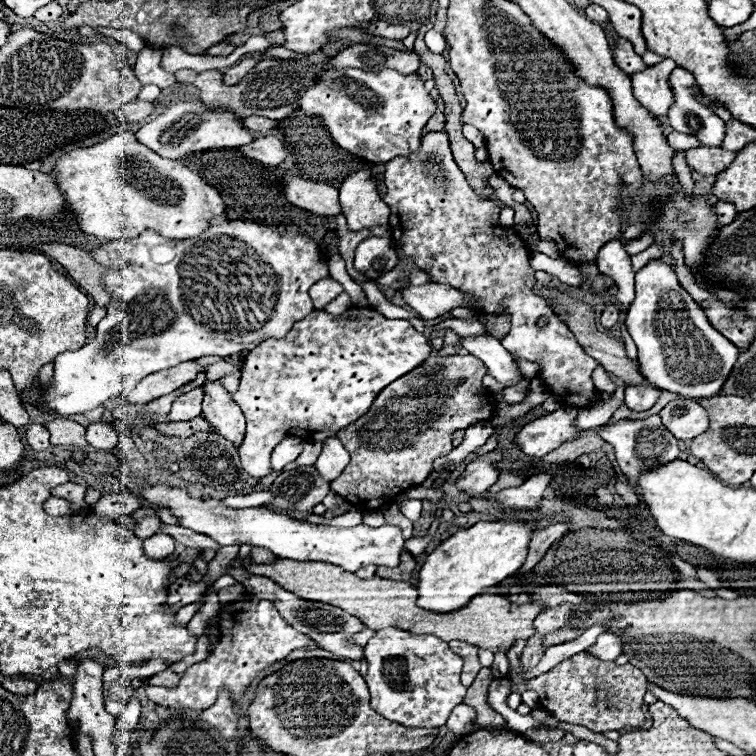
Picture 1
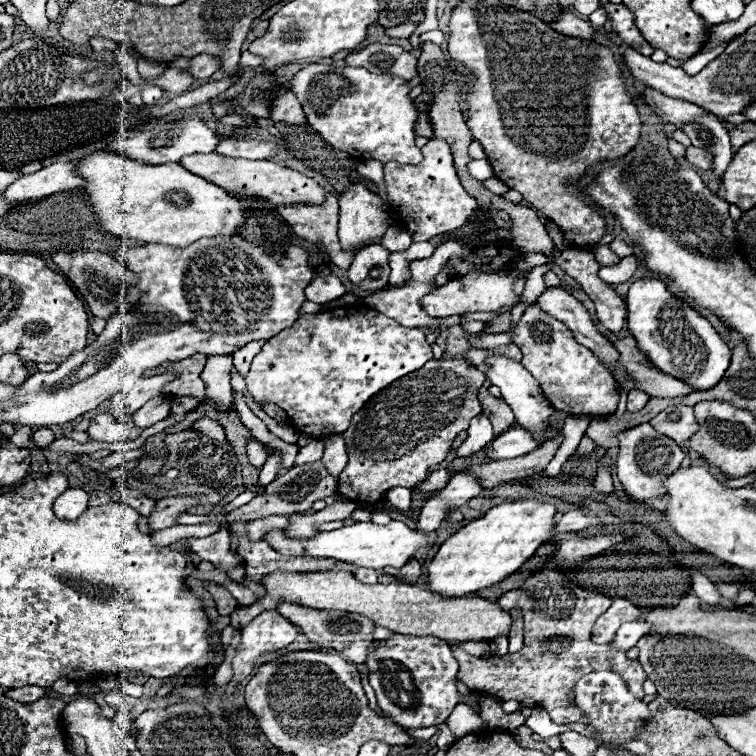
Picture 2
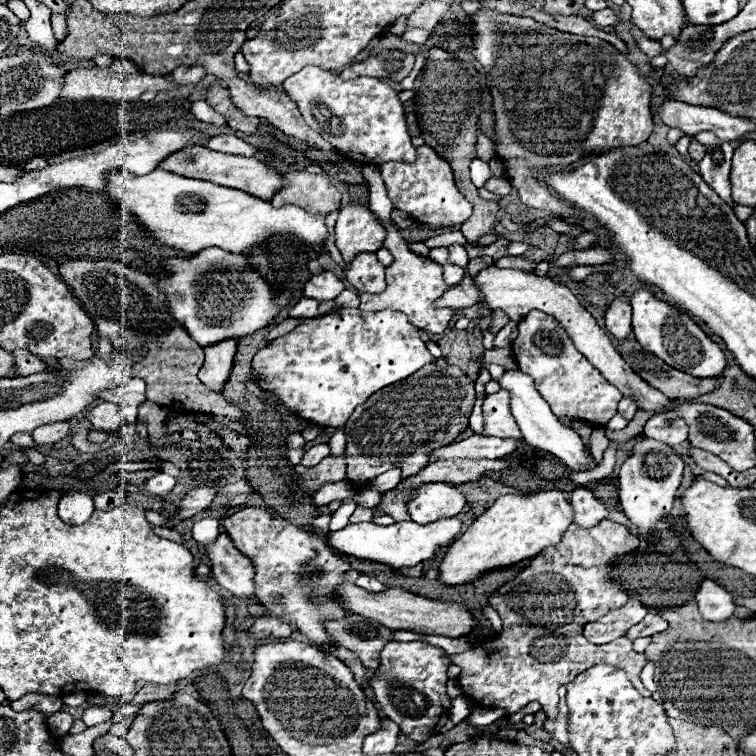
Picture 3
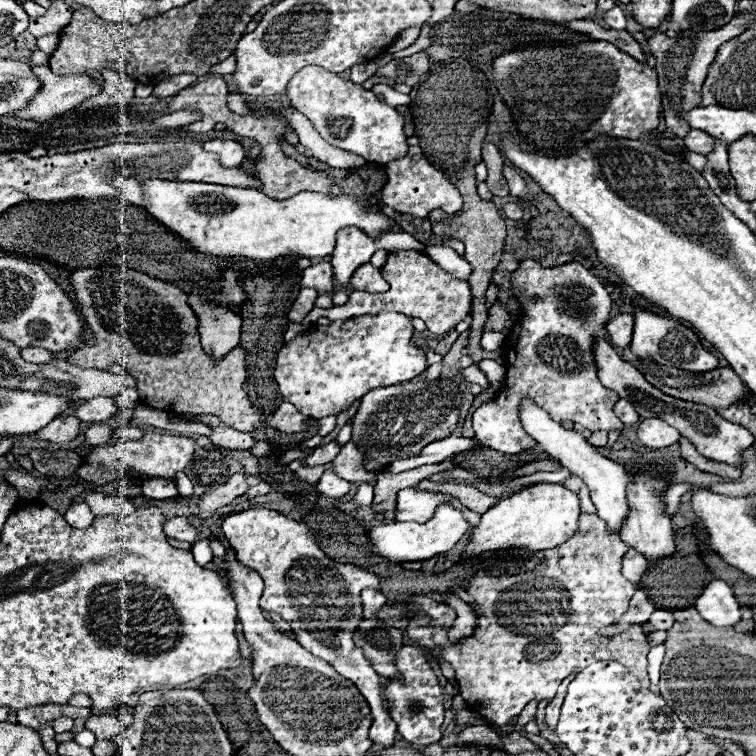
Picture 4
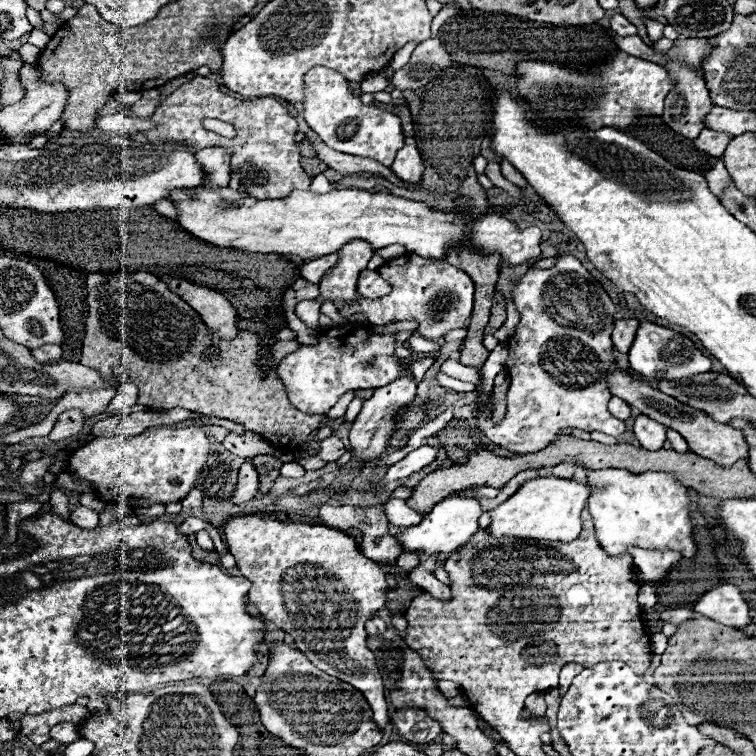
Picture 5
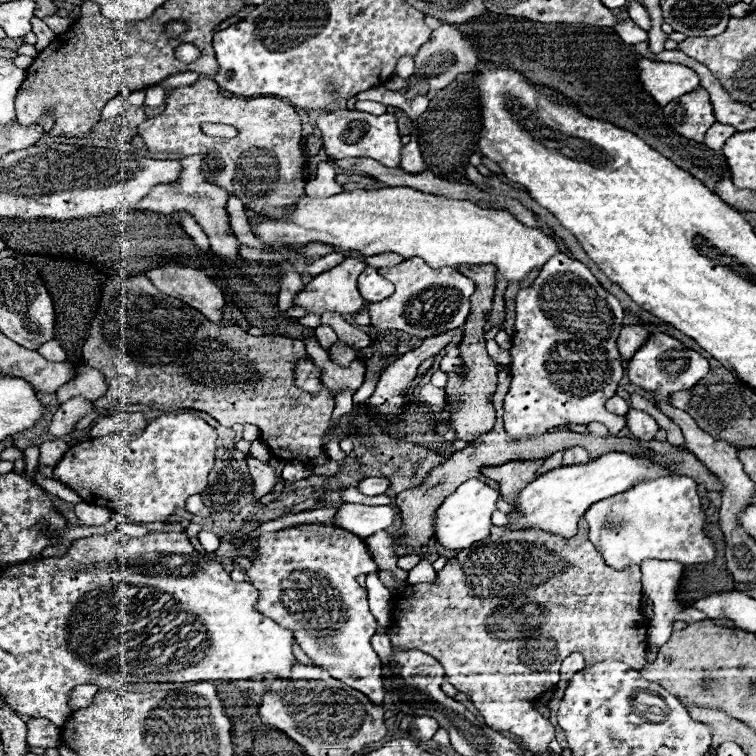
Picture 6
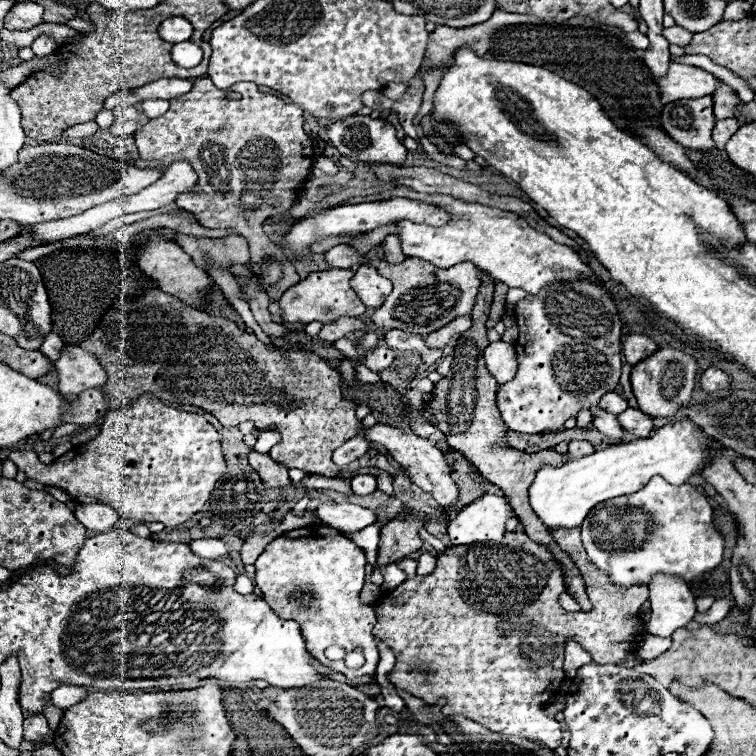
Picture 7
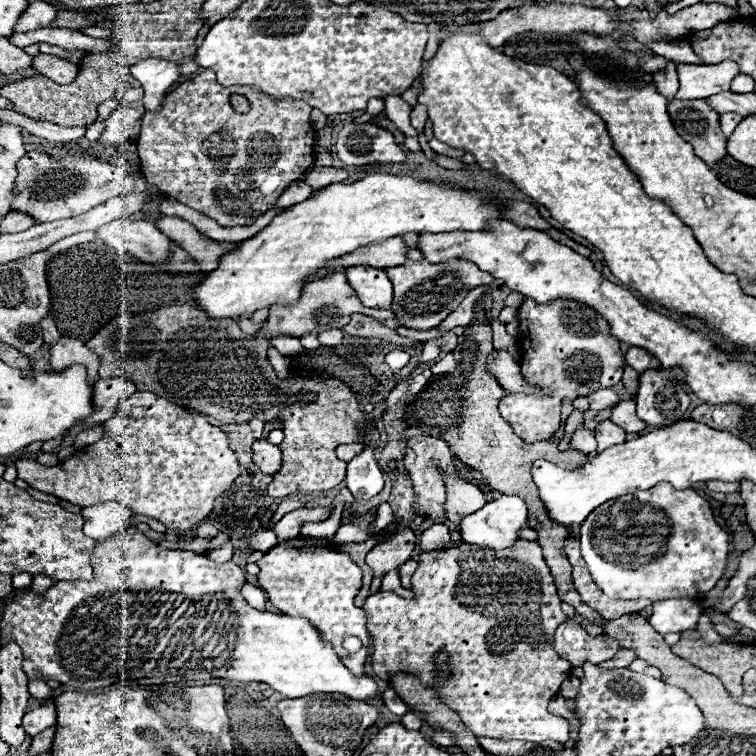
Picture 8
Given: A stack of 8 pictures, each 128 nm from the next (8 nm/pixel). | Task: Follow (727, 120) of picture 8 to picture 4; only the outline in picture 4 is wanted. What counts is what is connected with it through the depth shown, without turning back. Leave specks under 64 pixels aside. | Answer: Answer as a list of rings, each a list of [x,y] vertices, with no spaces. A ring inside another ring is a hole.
[[[690,130],[690,134],[684,136],[684,144],[688,150],[706,156],[714,148],[714,138],[710,134],[700,132],[700,130]]]

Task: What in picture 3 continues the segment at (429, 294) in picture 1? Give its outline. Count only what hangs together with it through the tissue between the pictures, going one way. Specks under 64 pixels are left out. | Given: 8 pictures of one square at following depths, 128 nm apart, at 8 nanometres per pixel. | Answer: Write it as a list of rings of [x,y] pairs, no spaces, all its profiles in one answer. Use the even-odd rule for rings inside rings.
[[[490,266],[486,270],[480,270],[476,276],[470,276],[468,272],[464,274],[464,278],[454,284],[452,288],[448,288],[436,302],[434,308],[454,308],[454,310],[462,310],[462,308],[470,308],[474,304],[482,304],[490,310],[504,310],[508,314],[510,320],[520,322],[520,318],[524,318],[524,314],[528,314],[530,310],[540,310],[546,312],[550,316],[554,316],[562,328],[568,332],[568,336],[572,338],[574,346],[600,370],[600,374],[604,374],[604,378],[608,382],[612,382],[624,396],[632,396],[636,398],[636,404],[640,410],[652,410],[652,412],[662,412],[662,408],[672,402],[668,400],[664,394],[656,392],[652,386],[648,386],[648,382],[644,382],[618,354],[618,350],[612,346],[608,334],[596,324],[596,320],[592,318],[592,314],[578,302],[578,298],[572,294],[570,288],[556,284],[550,278],[542,278],[542,276],[534,276],[530,272],[522,272],[522,270],[512,270],[512,268],[496,268]]]

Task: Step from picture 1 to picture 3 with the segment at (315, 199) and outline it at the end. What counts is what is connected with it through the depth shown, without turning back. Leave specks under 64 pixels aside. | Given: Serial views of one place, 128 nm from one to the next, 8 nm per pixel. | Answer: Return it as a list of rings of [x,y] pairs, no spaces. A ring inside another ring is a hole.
[[[188,146],[186,150],[178,150],[176,154],[168,156],[160,164],[160,168],[174,172],[174,174],[188,176],[188,178],[210,180],[214,184],[242,190],[246,194],[256,194],[256,198],[264,198],[264,200],[272,200],[274,194],[286,186],[286,182],[282,180],[282,174],[272,170],[272,166],[266,162],[260,162],[256,158],[246,158],[246,156],[232,156],[232,154],[214,152],[214,150],[208,150],[204,146]]]

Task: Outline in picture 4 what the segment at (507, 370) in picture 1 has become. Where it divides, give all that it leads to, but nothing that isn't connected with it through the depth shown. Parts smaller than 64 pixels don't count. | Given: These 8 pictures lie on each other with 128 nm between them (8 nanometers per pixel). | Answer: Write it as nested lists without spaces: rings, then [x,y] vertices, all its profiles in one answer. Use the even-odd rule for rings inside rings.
[[[524,398],[520,402],[520,422],[522,422],[522,428],[536,440],[536,444],[544,452],[548,452],[564,468],[568,468],[572,474],[580,476],[586,482],[586,486],[590,488],[592,502],[598,508],[598,516],[608,524],[610,530],[618,532],[624,518],[628,516],[628,502],[626,502],[626,484],[630,484],[628,472],[620,464],[598,454],[598,450],[594,446],[590,446],[580,432],[568,430],[562,424],[554,422],[550,418],[550,414],[544,408],[540,408],[538,404],[534,404],[530,398]]]

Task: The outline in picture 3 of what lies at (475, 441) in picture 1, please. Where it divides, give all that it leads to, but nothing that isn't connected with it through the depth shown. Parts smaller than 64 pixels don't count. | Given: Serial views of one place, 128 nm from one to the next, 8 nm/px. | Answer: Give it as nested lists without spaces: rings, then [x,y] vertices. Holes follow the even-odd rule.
[[[480,394],[476,395],[476,402],[474,405],[474,410],[470,414],[470,428],[474,434],[484,434],[484,416],[482,416],[482,403],[484,398]]]

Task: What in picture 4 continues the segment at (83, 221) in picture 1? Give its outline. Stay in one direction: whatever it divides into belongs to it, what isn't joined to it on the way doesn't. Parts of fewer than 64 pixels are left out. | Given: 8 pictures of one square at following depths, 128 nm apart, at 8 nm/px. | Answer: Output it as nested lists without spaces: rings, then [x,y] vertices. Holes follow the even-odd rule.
[[[160,178],[144,180],[140,186],[148,214],[184,238],[194,250],[212,256],[272,260],[286,254],[300,254],[304,258],[318,258],[332,254],[336,232],[340,228],[356,226],[376,238],[390,232],[390,226],[396,224],[396,220],[382,212],[368,212],[350,196],[300,192],[288,200],[272,200],[260,190],[252,188]]]

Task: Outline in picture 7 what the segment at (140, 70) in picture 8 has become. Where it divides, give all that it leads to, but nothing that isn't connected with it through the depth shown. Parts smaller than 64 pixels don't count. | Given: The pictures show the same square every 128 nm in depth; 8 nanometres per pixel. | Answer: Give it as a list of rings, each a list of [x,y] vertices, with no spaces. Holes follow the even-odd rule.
[[[146,99],[142,102],[142,110],[148,118],[158,118],[168,110],[168,100]]]

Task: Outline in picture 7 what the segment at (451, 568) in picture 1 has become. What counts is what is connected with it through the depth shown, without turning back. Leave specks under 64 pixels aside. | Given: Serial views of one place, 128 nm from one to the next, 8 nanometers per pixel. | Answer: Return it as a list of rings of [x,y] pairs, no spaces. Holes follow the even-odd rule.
[[[690,420],[674,422],[664,428],[658,428],[656,434],[650,438],[634,440],[628,444],[614,444],[604,450],[596,450],[590,456],[572,458],[558,468],[552,466],[540,468],[532,486],[528,488],[530,506],[544,522],[544,526],[548,526],[550,530],[556,528],[570,530],[580,526],[590,508],[594,508],[598,502],[634,494],[642,490],[652,476],[662,476],[672,484],[684,484],[692,474],[704,468],[704,462],[708,462],[710,454],[706,452],[706,448],[724,450],[726,454],[734,456],[732,450],[726,450],[722,444],[708,438]]]

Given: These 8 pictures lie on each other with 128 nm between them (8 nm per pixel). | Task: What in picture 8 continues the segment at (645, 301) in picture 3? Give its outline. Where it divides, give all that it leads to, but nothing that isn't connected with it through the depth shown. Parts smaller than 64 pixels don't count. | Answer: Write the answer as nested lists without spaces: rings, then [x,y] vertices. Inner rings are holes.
[[[656,368],[656,370],[646,370],[638,376],[638,394],[636,394],[636,404],[638,404],[638,416],[652,426],[664,428],[670,426],[686,414],[690,406],[690,394],[686,390],[686,382],[682,382],[682,374],[676,374],[676,368]]]

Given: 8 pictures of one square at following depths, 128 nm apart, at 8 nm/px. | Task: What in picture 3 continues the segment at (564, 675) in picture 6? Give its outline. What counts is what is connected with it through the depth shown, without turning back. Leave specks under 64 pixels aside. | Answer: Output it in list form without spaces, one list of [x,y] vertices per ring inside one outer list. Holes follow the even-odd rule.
[[[566,686],[560,688],[560,712],[558,712],[558,720],[546,720],[544,722],[544,730],[554,734],[554,738],[564,744],[566,748],[570,748],[568,742],[568,706],[566,706]]]

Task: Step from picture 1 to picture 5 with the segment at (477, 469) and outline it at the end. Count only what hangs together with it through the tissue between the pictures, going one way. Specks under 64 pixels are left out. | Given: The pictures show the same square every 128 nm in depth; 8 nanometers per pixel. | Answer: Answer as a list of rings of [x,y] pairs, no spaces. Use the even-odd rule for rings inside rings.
[[[390,498],[386,504],[384,504],[384,510],[386,510],[386,518],[390,524],[394,526],[412,526],[416,522],[420,522],[424,516],[420,512],[416,512],[414,508],[410,508],[406,504],[406,500],[400,500],[400,498]]]

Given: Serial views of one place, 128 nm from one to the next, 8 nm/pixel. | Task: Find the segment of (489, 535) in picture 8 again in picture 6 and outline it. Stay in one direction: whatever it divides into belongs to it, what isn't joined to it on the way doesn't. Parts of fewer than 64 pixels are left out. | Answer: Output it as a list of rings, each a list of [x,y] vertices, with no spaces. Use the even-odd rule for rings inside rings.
[[[472,478],[456,488],[442,504],[440,510],[434,514],[434,538],[448,550],[464,550],[474,542],[480,542],[490,534],[490,516],[496,510],[496,502],[500,498],[498,490],[492,490],[482,480]]]

